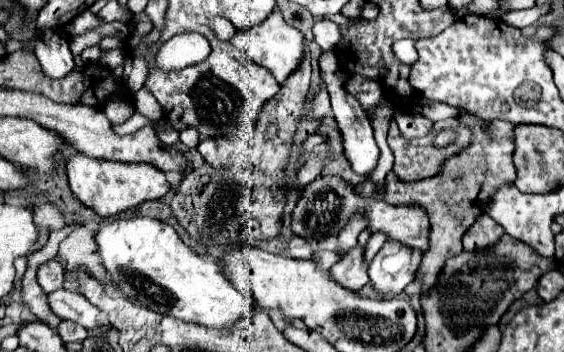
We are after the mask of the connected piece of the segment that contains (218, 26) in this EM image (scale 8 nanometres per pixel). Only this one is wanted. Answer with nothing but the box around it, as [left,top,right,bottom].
[209,16,235,40]

